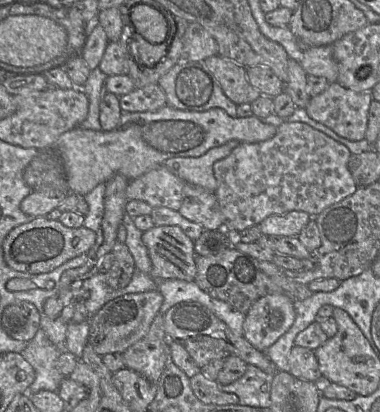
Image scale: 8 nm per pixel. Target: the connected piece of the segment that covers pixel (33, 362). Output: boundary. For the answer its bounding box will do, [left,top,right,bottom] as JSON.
[21,327,65,395]

